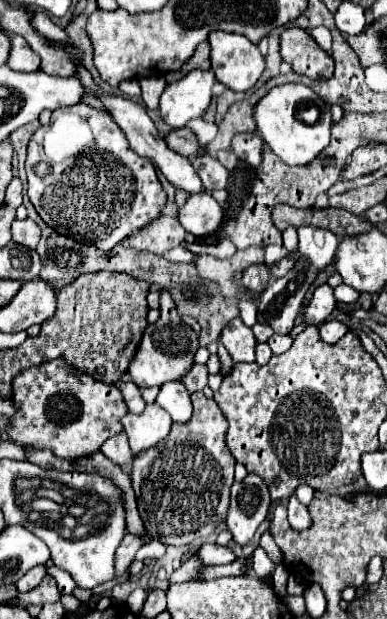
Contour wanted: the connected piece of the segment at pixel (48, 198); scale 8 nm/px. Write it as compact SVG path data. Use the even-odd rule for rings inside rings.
M87 103L53 111L51 123L39 127L29 141L25 171L27 195L39 217L57 233L101 251L111 251L125 237L145 229L167 205L167 193L157 179L153 163L131 151L125 133L117 127L109 111L95 109Z

